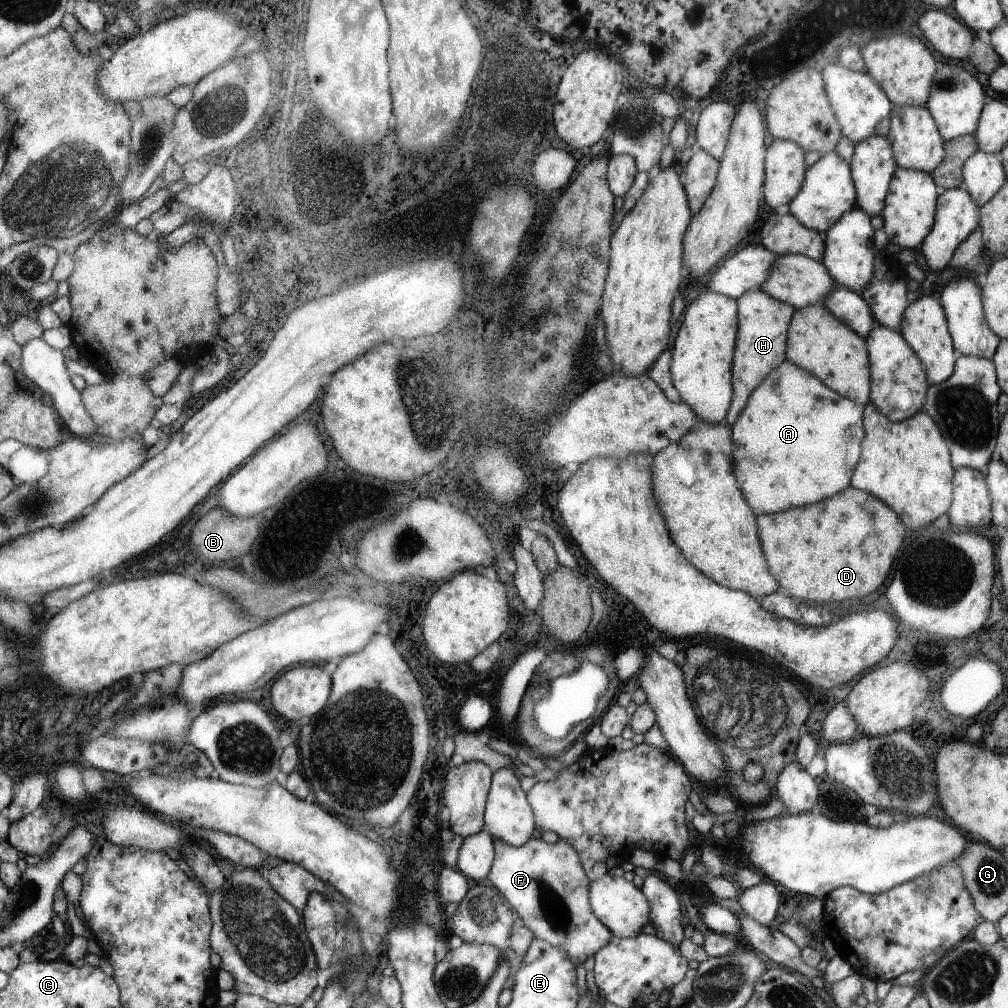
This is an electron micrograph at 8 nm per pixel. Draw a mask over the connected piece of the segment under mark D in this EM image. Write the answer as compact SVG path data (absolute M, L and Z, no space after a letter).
M846 488L840 496L822 500L820 504L760 516L760 540L764 540L764 558L768 560L768 568L772 568L772 576L780 580L780 586L792 598L824 604L862 598L874 592L892 570L892 562L906 538L904 525L898 513L882 500L862 490Z

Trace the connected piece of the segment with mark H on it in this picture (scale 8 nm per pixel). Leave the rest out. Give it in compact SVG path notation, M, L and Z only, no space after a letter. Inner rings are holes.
M762 289L747 291L738 301L738 328L732 365L732 398L724 422L733 425L740 412L747 406L747 400L754 389L771 374L786 358L786 334L790 330L790 318L795 308L776 300Z

